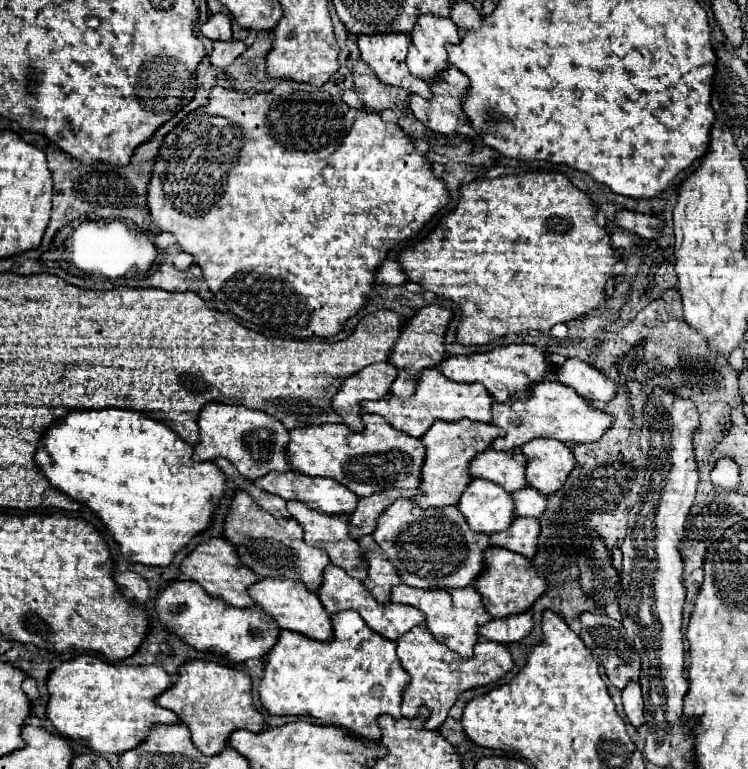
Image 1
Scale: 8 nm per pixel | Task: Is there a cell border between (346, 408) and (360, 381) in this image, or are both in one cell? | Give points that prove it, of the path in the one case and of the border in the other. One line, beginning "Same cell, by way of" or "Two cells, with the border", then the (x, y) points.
Same cell, by way of (347, 397), (347, 390)

